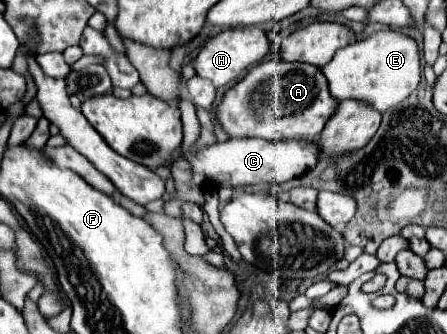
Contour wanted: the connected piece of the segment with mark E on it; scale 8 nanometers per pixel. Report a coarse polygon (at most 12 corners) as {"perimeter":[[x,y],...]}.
{"perimeter":[[399,29],[341,47],[321,71],[335,99],[383,113],[417,89]]}

